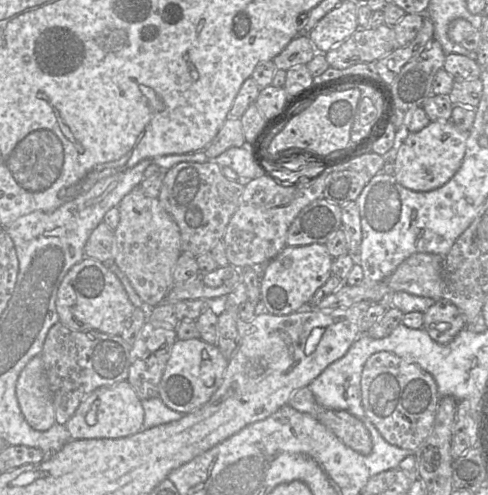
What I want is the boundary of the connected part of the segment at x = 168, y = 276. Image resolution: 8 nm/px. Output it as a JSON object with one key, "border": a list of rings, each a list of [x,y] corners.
{"border":[[[139,185],[118,205],[120,219],[114,232],[113,261],[126,275],[146,308],[166,300],[174,287],[173,270],[182,253],[180,229],[158,198],[146,197]]]}

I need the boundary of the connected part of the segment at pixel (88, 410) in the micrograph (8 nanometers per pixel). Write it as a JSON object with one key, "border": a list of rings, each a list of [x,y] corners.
{"border":[[[128,381],[99,387],[86,396],[73,416],[65,424],[72,440],[123,438],[136,434],[143,428],[144,409]]]}

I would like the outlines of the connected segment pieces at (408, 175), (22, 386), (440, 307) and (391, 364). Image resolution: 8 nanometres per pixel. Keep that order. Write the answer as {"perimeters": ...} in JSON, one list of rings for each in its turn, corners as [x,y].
{"perimeters":[[[[431,121],[417,132],[406,134],[394,161],[396,181],[417,192],[431,191],[444,185],[458,171],[466,151],[469,131],[457,128],[449,121]]],[[[41,355],[34,356],[20,372],[16,396],[23,416],[35,430],[46,431],[56,422],[52,393]]],[[[446,299],[437,300],[424,313],[423,329],[438,344],[451,342],[466,327],[464,315]]],[[[377,352],[365,363],[361,378],[361,393],[366,417],[388,443],[414,452],[429,436],[441,396],[433,376],[418,365],[406,362],[391,352]]]]}

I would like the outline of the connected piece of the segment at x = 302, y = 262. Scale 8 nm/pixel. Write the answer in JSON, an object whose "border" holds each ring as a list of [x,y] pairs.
{"border":[[[325,244],[285,246],[282,251],[262,267],[261,304],[258,311],[275,315],[288,315],[304,309],[331,277],[333,258]]]}

